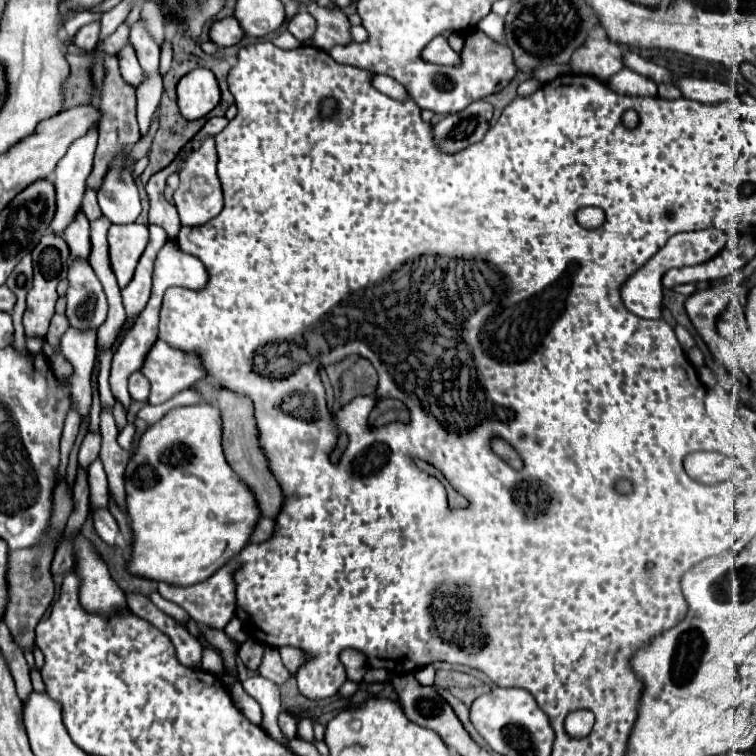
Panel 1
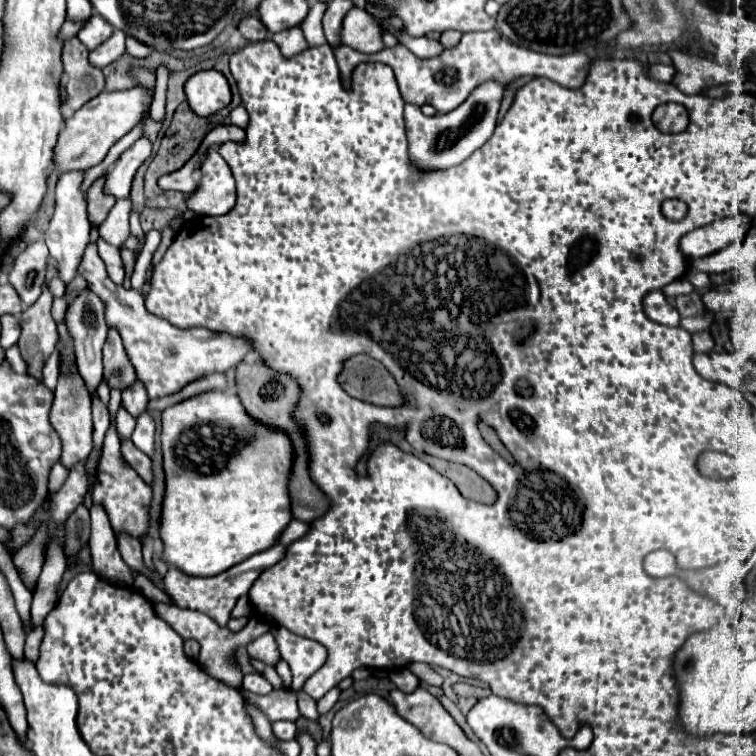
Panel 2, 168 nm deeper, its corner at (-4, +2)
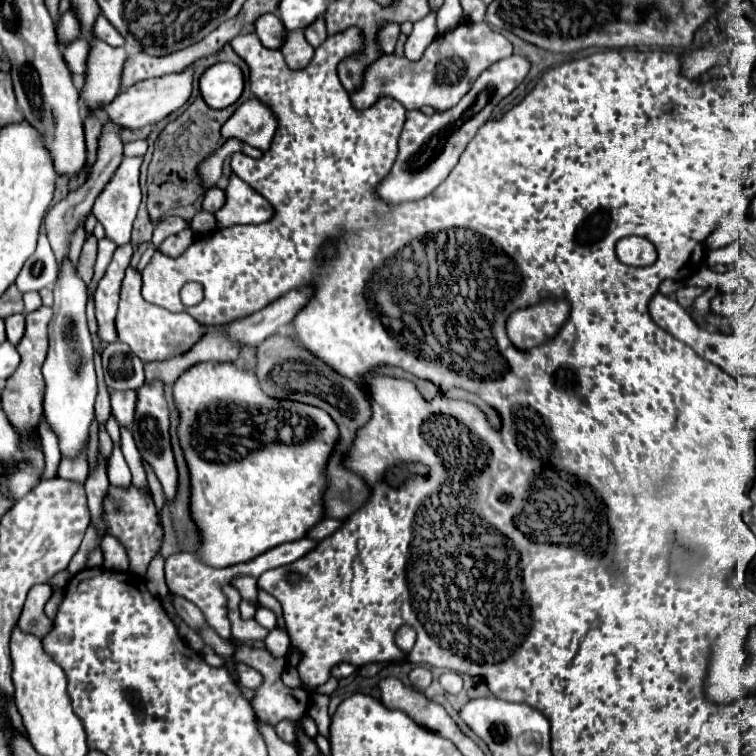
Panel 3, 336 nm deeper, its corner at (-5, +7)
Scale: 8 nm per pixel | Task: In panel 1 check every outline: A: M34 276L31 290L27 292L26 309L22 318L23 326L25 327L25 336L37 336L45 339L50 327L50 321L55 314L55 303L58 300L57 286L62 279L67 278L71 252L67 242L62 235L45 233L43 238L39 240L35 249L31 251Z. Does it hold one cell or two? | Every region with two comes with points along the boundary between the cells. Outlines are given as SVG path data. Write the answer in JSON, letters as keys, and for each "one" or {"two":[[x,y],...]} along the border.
{"A":"one"}

